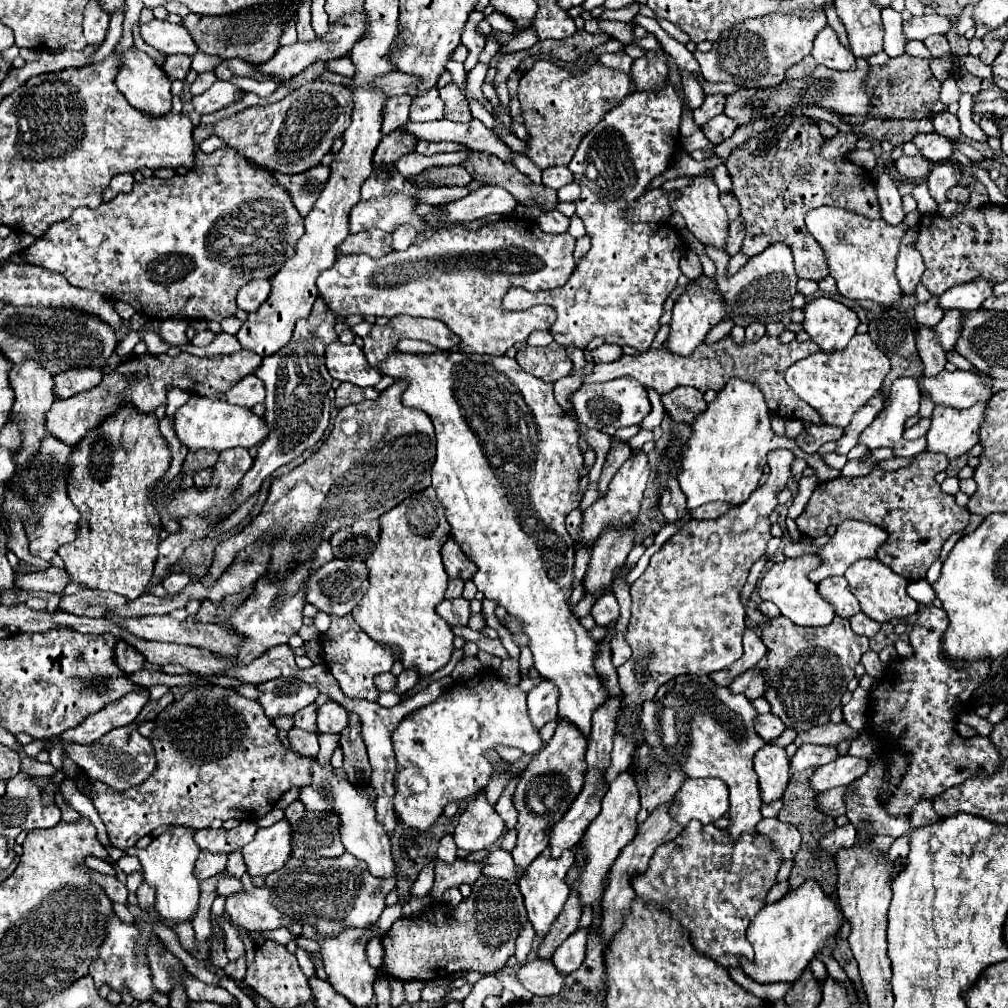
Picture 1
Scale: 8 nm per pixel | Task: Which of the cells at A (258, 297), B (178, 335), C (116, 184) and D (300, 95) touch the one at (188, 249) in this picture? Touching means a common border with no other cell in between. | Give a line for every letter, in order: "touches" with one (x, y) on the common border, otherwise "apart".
A: touches (245, 284)
B: touches (176, 317)
C: touches (119, 194)
D: touches (241, 154)

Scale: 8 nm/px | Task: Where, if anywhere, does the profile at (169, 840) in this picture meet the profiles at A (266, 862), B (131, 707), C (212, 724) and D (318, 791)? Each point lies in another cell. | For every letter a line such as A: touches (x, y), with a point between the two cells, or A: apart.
A: apart
B: apart
C: touches (184, 826)
D: apart

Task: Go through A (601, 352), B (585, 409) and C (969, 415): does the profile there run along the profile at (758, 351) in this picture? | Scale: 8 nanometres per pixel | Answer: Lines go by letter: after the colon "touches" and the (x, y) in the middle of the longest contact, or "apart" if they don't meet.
A: touches (609, 362)
B: touches (617, 378)
C: apart

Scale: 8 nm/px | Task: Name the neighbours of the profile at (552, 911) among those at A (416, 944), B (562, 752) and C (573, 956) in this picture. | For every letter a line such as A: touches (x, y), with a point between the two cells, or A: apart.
A: touches (523, 902)
B: touches (536, 857)
C: apart

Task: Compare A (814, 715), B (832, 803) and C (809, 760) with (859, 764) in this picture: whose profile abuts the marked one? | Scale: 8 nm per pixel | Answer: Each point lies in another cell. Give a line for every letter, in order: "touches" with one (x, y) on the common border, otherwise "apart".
A: apart
B: touches (834, 787)
C: touches (827, 762)

